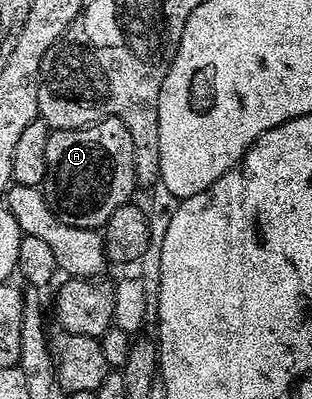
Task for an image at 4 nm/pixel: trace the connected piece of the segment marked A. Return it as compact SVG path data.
M117 118L50 133L43 193L63 224L88 230L104 227L111 212L130 201L136 180L131 132Z

